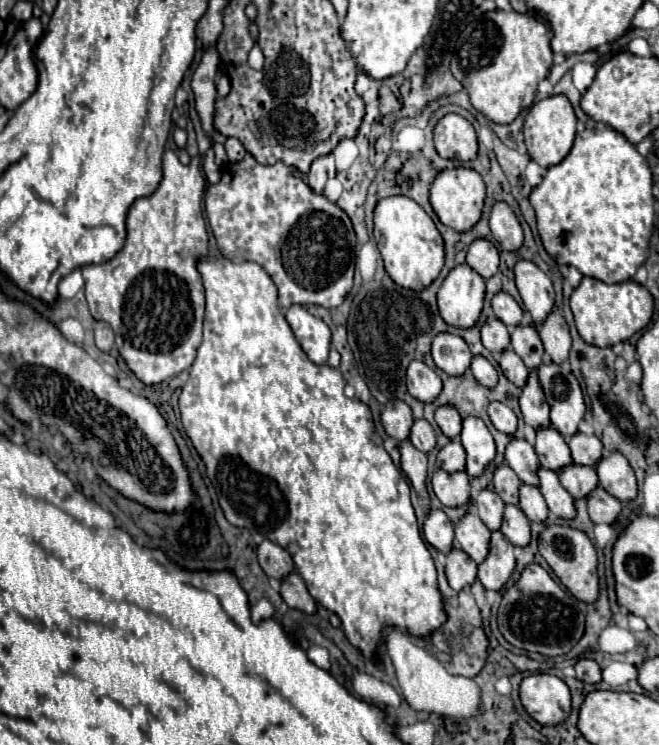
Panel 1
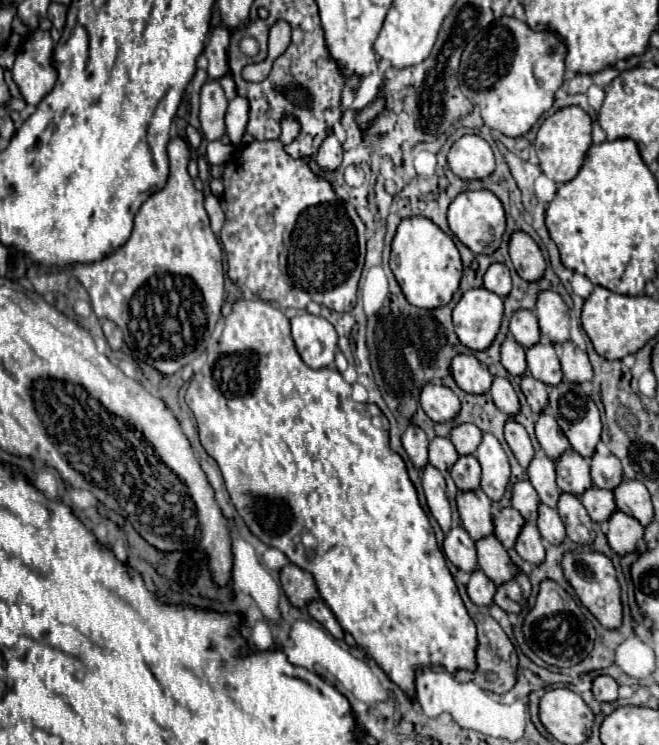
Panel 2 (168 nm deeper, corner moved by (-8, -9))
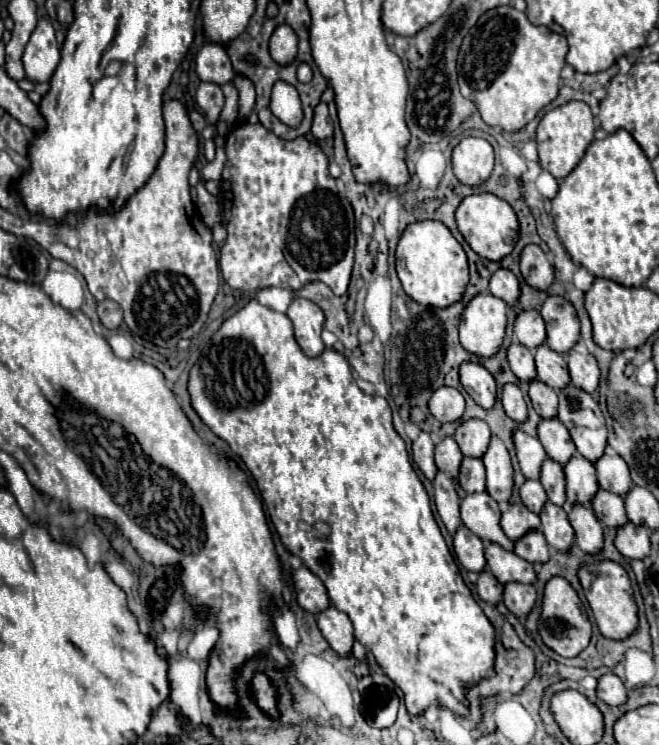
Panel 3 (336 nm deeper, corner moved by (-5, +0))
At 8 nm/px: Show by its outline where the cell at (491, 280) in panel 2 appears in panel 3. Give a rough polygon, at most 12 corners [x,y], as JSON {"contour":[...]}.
{"contour":[[498,269],[490,279],[490,293],[514,307],[520,299],[516,275]]}

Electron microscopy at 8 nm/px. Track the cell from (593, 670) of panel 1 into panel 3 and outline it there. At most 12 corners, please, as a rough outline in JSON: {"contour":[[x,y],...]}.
{"contour":[[614,673],[598,679],[598,697],[622,705],[628,691]]}

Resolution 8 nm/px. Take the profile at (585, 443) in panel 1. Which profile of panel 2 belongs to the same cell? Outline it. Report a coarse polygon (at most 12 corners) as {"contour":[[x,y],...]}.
{"contour":[[591,456],[597,488],[613,490],[623,480],[619,458]]}

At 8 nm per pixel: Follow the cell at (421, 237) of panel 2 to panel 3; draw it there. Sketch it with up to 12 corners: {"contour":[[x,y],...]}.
{"contour":[[412,223],[396,271],[416,303],[450,307],[470,279],[444,223]]}

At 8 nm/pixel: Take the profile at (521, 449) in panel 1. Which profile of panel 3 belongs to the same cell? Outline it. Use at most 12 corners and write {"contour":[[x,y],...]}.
{"contour":[[552,459],[542,465],[540,483],[554,505],[566,501],[564,467]]}

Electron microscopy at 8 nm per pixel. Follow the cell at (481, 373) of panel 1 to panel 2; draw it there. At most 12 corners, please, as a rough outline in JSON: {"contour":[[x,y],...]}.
{"contour":[[495,376],[489,394],[509,416],[517,414],[519,400],[507,378]]}

